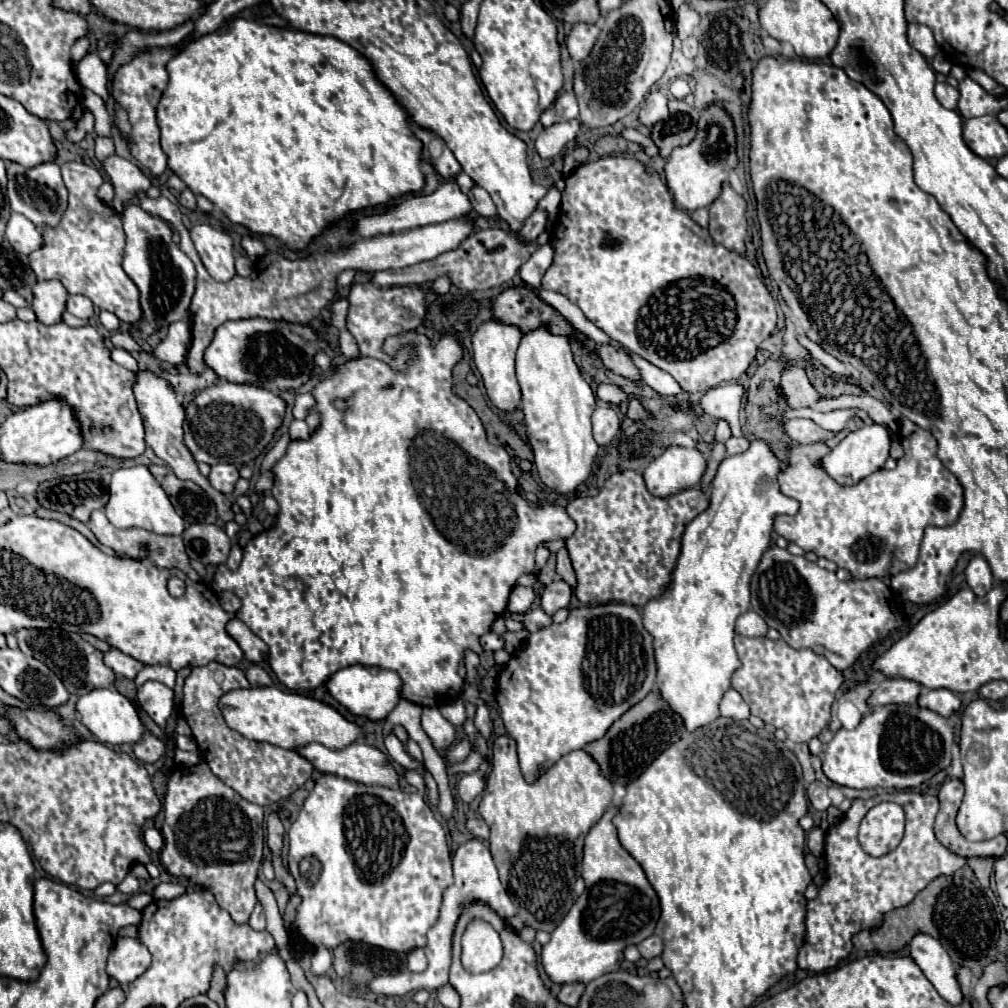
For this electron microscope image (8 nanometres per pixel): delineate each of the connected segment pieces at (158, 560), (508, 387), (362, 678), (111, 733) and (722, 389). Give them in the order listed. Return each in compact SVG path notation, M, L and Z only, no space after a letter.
M95 510L87 522L89 530L97 536L97 540L103 544L103 546L109 546L113 548L117 554L123 554L123 556L129 556L129 558L135 558L135 560L141 560L141 562L153 562L155 566L159 568L179 568L183 570L191 580L199 580L197 572L191 568L189 564L189 556L185 552L185 544L183 544L183 538L181 536L165 536L165 534L155 534L155 532L149 532L149 530L143 530L143 528L127 528L127 530L121 530L121 528L115 528L107 518L105 518L105 512L103 510Z
M495 318L485 320L473 334L473 360L483 378L491 402L501 410L515 410L521 402L521 388L515 376L515 352L523 332L513 324L503 324Z
M353 664L347 666L331 676L327 682L327 690L333 694L333 698L343 704L347 710L351 710L357 716L367 716L371 720L383 720L403 698L401 696L403 680L397 672L377 668L377 666L363 666L363 664Z
M99 688L81 696L77 702L77 712L81 714L81 724L103 744L137 744L145 734L145 726L137 714L137 708L117 690Z
M723 384L705 392L701 398L701 404L705 400L703 410L711 412L715 418L723 418L729 422L733 436L743 436L743 428L739 422L739 410L741 410L741 400L745 396L745 388L741 384Z

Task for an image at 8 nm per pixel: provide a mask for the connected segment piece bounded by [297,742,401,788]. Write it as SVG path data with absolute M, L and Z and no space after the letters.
M317 742L313 744L307 744L305 748L297 748L299 754L303 754L319 772L323 774L335 774L335 776L341 776L341 778L347 778L351 782L357 782L357 784L377 784L377 786L387 786L387 788L399 788L399 782L401 782L401 774L393 768L393 764L389 762L389 758L377 750L375 746L367 746L367 744L361 744L361 742L355 742L343 750L329 750Z

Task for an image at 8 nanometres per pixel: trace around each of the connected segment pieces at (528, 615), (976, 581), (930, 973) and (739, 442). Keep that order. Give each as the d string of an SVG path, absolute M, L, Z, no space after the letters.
M535 608L535 610L527 610L525 614L517 614L517 612L511 612L511 610L505 610L503 614L505 618L511 618L511 620L519 620L525 624L525 630L531 634L531 632L537 632L539 628L545 628L551 624L551 616L547 616L541 608Z
M977 554L971 558L967 570L965 570L965 578L967 584L973 592L977 592L977 596L985 596L985 592L989 592L989 588L993 588L993 574L989 568L989 562L985 560L983 554Z
M915 934L909 942L909 954L937 992L951 1004L959 1004L963 994L955 980L955 964L949 958L947 950L929 934Z
M731 436L725 442L725 446L727 446L727 456L735 456L735 454L741 454L741 452L745 452L749 448L749 440L747 438L733 438Z

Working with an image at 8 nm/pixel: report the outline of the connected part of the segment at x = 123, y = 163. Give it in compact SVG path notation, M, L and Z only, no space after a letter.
M111 156L103 162L103 168L115 186L115 200L111 204L115 212L121 212L121 208L135 198L137 190L149 190L151 186L151 180L139 170L139 166L125 158Z

